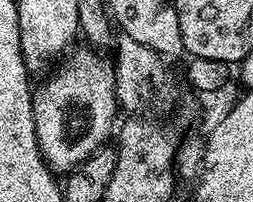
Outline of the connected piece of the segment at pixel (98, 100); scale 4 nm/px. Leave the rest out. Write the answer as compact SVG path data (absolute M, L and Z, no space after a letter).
M73 48L59 62L60 70L49 72L43 78L45 81L35 86L32 94L34 131L40 153L48 168L60 175L77 169L91 153L101 149L107 142L104 140L111 133L113 136L117 124L116 70L113 62L99 57L95 48L83 48Z

